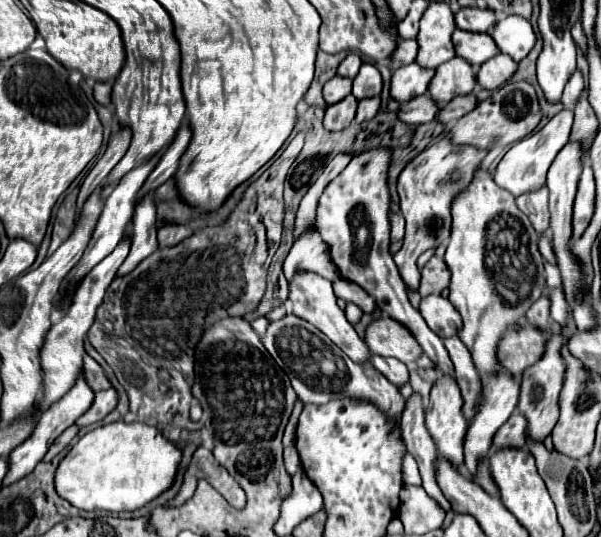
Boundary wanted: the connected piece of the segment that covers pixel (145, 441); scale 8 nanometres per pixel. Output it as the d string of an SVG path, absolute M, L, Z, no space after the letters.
M116 421L88 431L68 451L68 455L58 463L56 469L56 491L62 499L84 511L134 511L156 499L162 491L166 491L172 485L180 459L180 449L172 441L164 439L158 427Z

